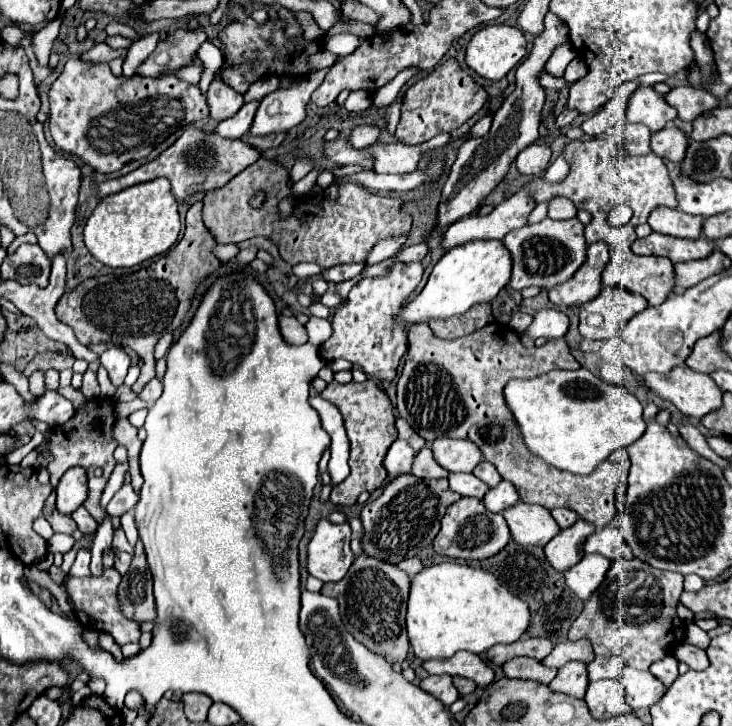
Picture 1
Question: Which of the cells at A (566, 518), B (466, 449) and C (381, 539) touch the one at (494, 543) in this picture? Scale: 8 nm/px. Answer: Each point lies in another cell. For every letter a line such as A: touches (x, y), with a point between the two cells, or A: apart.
A: apart
B: apart
C: touches (442, 518)

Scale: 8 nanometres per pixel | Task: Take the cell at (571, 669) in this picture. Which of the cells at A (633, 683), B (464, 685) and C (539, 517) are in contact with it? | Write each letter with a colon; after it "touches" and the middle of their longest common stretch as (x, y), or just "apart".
A: apart
B: apart
C: apart

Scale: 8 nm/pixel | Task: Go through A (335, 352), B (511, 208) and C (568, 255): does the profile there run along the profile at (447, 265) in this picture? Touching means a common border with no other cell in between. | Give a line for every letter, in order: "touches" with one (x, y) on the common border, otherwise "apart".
A: touches (395, 314)
B: touches (473, 240)
C: touches (511, 261)

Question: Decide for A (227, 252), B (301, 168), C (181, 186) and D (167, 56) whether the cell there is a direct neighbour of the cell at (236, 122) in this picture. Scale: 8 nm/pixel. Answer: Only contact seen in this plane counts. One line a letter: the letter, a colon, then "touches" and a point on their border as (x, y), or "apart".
A: apart
B: apart
C: touches (224, 138)
D: apart

